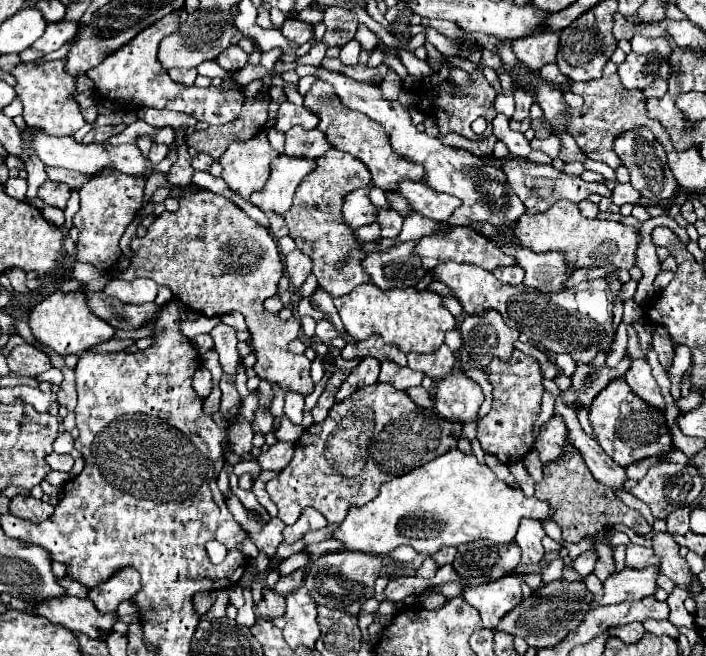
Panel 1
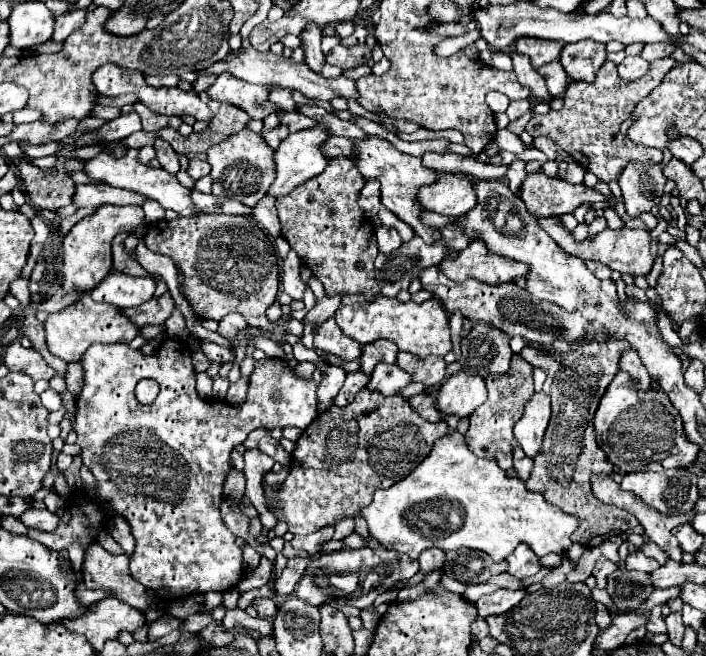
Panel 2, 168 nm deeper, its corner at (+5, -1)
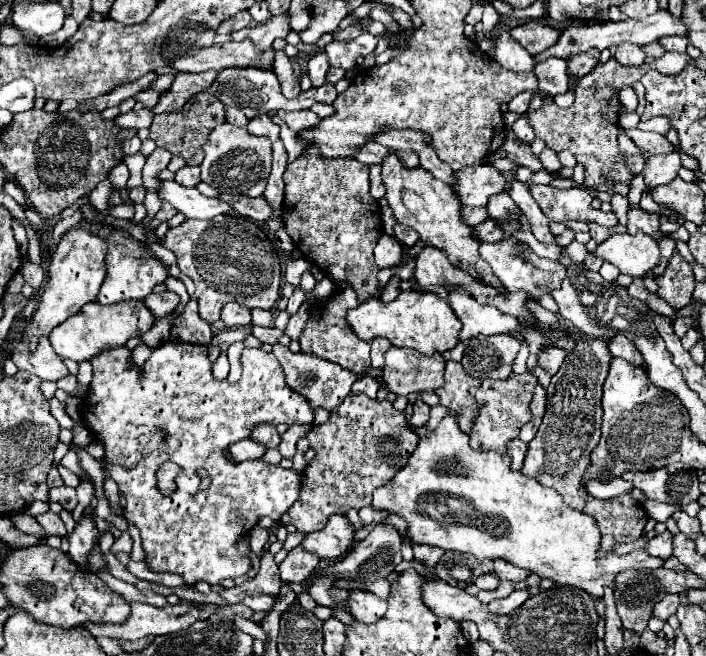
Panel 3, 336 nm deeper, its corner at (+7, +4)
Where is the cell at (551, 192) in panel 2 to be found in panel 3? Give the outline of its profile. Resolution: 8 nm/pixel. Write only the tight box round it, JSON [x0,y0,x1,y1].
[532,186,618,226]

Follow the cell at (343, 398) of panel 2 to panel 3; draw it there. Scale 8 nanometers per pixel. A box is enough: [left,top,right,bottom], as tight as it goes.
[274,344,356,410]

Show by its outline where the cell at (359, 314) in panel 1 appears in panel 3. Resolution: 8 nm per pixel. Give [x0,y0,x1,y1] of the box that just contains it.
[348,290,460,356]

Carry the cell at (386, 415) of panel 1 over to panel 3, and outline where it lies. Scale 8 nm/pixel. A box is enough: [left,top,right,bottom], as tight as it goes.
[282,394,418,534]

